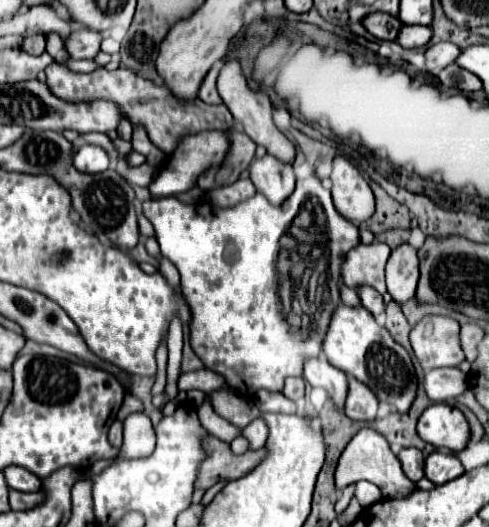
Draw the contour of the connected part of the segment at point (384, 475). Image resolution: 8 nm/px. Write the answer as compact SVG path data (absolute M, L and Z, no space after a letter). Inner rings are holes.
M360 428L358 434L348 442L348 446L344 448L336 472L334 472L334 484L336 490L346 488L348 484L354 484L361 480L368 480L376 484L382 490L384 499L398 499L406 494L410 494L410 490L414 490L416 486L406 478L406 474L400 468L400 460L396 458L396 454L390 450L388 440L374 428Z

